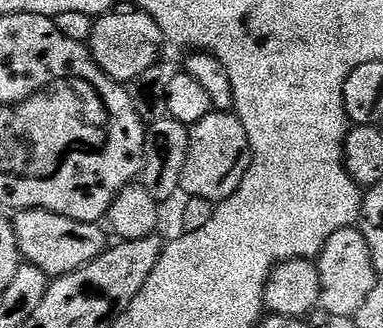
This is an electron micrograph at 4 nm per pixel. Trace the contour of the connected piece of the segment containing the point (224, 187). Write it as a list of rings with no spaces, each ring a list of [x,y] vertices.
[[[213,111],[197,124],[190,126],[189,155],[185,159],[185,171],[181,175],[180,190],[187,197],[218,203],[229,199],[241,187],[241,179],[251,166],[249,135],[234,112]]]

